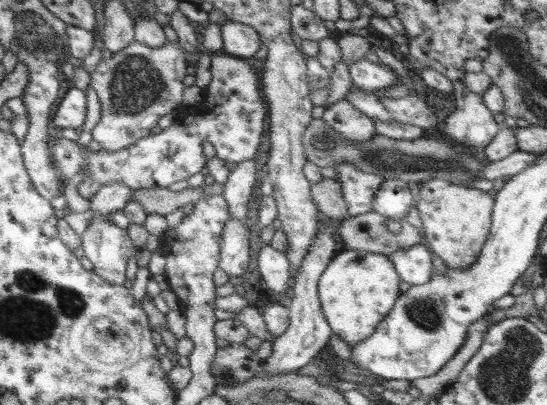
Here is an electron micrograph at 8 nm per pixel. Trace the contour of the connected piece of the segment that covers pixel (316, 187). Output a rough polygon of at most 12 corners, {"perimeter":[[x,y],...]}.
{"perimeter":[[338,180],[312,183],[311,196],[321,218],[348,217]]}

